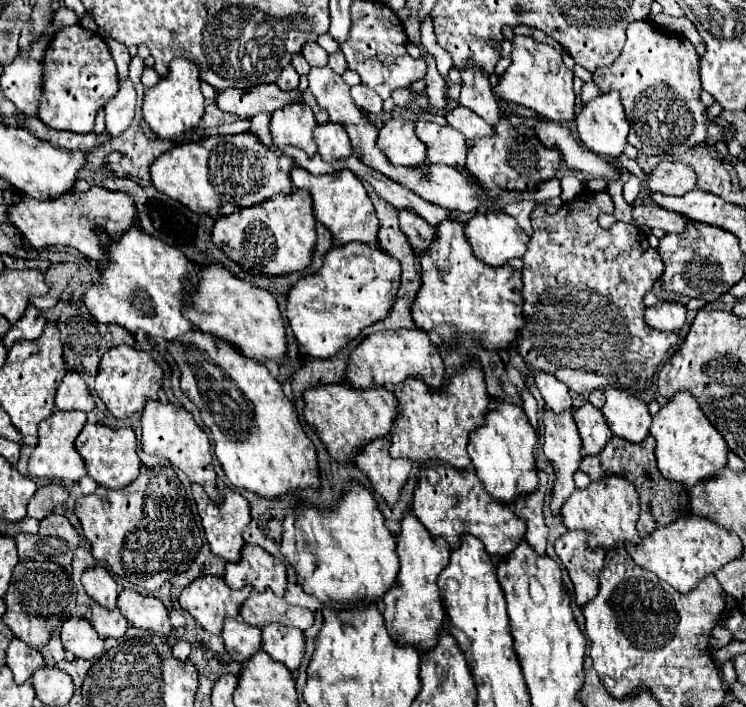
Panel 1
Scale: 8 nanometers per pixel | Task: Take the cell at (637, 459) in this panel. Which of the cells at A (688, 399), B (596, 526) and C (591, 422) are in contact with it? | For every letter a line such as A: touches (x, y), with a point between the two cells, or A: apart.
A: touches (660, 470)
B: touches (636, 493)
C: touches (602, 448)

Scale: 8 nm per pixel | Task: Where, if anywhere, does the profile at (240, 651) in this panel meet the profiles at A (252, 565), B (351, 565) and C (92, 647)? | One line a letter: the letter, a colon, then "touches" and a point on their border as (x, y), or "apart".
A: apart
B: apart
C: apart

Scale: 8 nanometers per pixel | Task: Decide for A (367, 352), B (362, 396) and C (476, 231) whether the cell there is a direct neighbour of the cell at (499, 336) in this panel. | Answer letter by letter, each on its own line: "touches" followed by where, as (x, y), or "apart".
A: touches (425, 331)
B: apart
C: touches (476, 255)

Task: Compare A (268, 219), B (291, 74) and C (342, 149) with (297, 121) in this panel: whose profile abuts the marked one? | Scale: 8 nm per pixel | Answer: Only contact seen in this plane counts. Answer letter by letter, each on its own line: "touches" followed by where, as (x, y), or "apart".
A: apart
B: apart
C: touches (313, 139)

